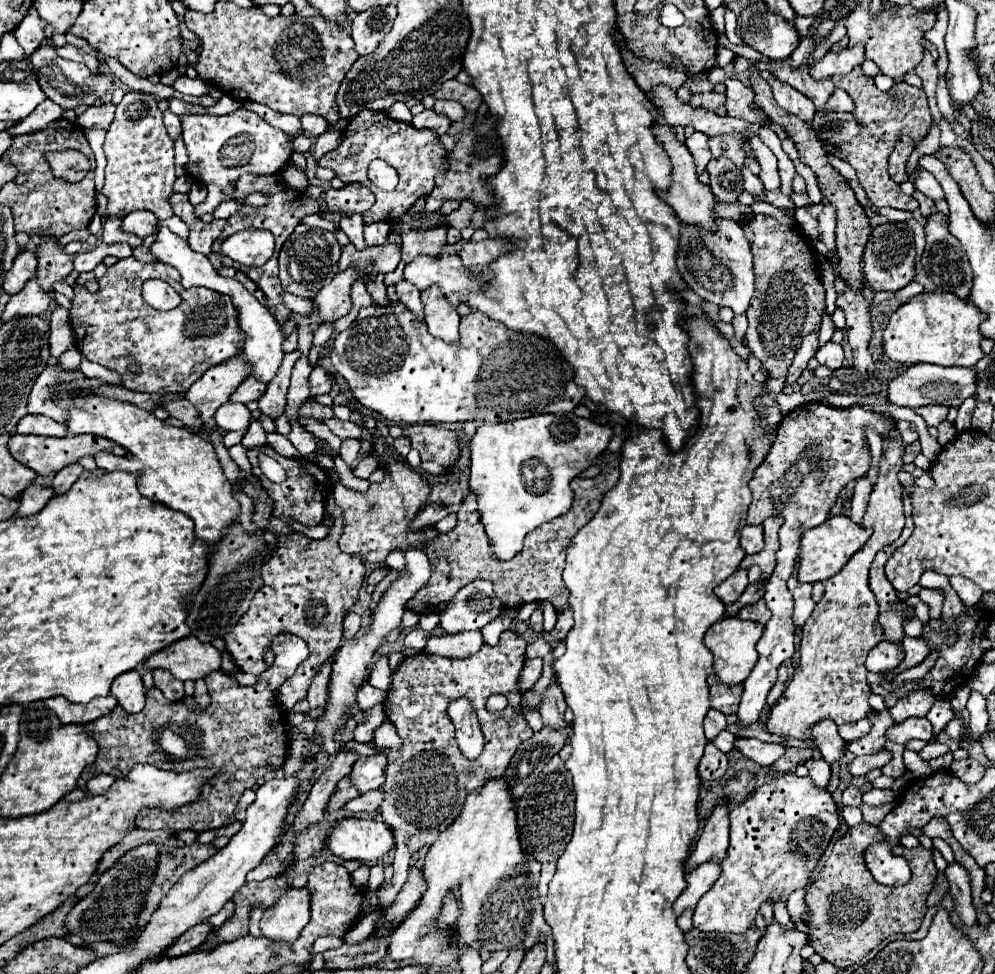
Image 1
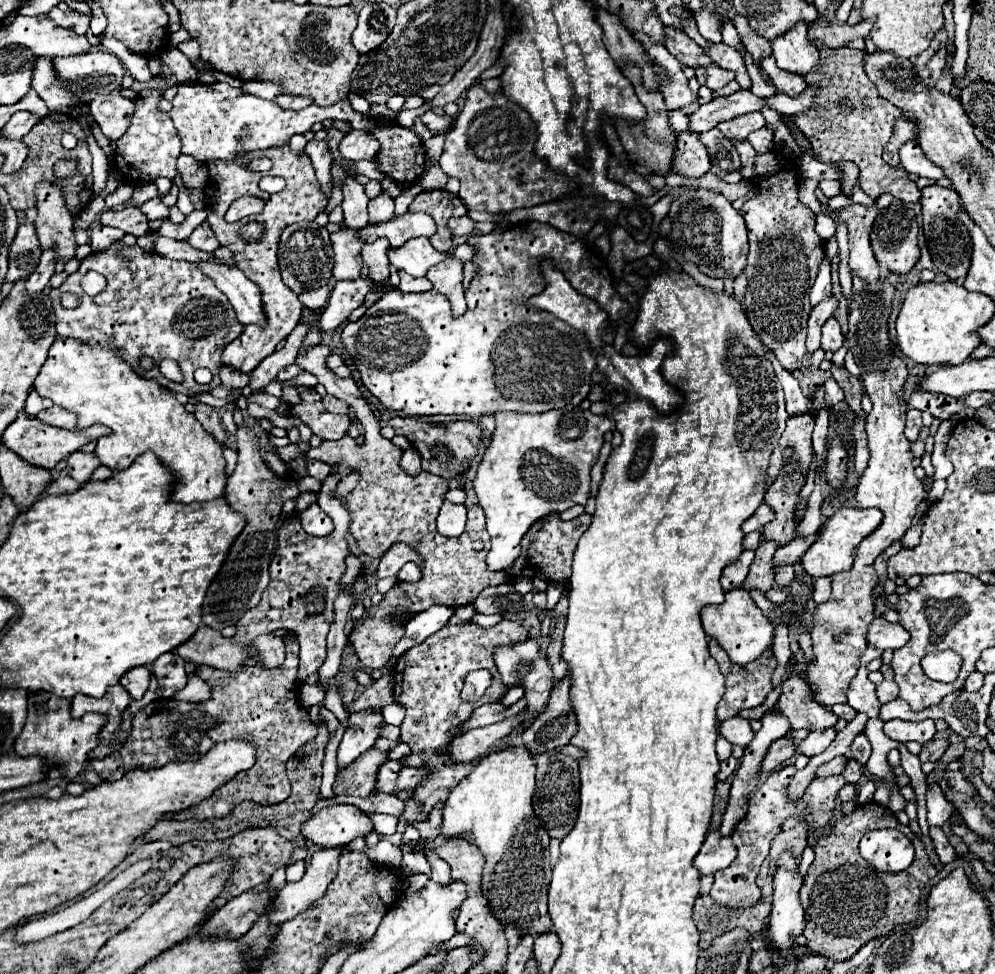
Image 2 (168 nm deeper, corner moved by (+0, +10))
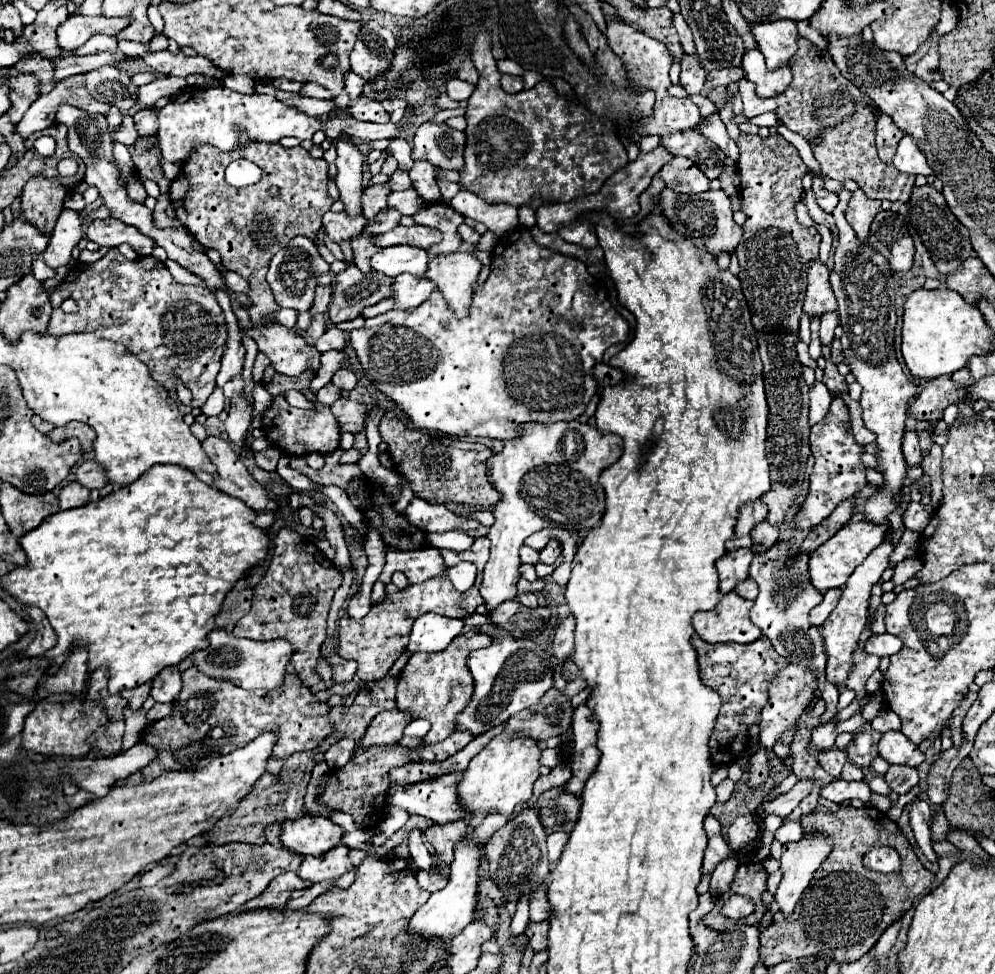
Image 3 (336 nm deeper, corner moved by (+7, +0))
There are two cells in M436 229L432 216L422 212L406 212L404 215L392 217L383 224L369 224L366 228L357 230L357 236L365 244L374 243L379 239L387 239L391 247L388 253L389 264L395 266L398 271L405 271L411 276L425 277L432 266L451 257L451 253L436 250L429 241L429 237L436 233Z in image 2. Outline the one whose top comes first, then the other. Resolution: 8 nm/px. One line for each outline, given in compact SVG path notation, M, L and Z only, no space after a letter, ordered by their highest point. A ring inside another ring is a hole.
M406 212L404 215L392 217L383 224L369 224L366 228L357 230L357 236L365 244L387 239L390 247L396 249L411 238L433 236L436 229L432 216L422 212Z
M424 236L411 238L400 248L390 248L388 253L389 264L415 277L425 277L432 266L450 257L451 253L436 250L429 237Z

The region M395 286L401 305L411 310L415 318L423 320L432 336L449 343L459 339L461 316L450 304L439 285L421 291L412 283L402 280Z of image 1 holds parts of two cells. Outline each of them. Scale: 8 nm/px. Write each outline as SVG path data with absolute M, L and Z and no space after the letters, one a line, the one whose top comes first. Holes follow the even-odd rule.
M402 280L395 285L399 302L413 312L415 318L422 320L424 316L424 304L421 300L421 290L417 290L412 283Z
M433 285L421 291L421 300L424 304L423 322L428 325L428 331L435 338L454 343L460 336L461 316L443 294L439 285Z

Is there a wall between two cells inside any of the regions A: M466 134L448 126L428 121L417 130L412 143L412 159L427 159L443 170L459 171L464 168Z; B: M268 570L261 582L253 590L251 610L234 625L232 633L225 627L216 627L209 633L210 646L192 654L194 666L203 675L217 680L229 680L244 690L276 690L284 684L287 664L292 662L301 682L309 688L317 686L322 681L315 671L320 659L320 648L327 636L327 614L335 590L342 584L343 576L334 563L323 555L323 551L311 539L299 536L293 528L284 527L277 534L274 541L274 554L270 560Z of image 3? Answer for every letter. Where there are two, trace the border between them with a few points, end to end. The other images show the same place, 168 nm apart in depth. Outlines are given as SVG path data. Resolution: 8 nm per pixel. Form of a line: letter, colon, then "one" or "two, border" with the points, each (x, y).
A: one
B: two, border (232, 634), (261, 641), (284, 638), (295, 649), (291, 657), (292, 661)

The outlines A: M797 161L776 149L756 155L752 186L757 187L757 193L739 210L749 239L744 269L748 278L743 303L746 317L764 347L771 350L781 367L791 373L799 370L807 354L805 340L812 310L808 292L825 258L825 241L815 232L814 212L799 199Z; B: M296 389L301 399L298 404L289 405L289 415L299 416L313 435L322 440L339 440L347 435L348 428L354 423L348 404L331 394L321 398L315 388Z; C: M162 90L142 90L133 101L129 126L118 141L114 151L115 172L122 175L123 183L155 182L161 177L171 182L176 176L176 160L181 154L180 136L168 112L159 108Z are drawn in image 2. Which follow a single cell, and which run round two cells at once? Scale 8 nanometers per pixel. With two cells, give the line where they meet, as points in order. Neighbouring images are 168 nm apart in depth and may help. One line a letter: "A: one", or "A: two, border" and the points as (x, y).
A: one
B: two, border (321, 398), (322, 406), (330, 412), (349, 413)
C: one

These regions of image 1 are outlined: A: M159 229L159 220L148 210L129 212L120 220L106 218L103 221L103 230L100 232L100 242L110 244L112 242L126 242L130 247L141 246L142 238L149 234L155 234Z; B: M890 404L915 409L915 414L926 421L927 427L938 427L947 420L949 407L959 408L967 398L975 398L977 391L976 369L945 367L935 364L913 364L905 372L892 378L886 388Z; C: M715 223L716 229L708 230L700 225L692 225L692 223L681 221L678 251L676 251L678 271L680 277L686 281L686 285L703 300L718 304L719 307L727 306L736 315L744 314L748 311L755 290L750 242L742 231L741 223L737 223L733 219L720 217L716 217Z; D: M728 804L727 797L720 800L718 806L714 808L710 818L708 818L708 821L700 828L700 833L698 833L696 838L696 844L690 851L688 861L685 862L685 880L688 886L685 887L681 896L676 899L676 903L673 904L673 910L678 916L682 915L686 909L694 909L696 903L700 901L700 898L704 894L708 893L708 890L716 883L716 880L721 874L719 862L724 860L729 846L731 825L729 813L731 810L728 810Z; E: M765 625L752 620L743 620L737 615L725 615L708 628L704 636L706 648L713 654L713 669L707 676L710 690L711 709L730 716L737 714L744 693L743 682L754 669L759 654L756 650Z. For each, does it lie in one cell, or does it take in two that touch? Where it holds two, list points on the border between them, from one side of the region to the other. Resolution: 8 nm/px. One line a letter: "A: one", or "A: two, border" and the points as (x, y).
A: two, border (121, 221), (120, 228), (122, 230), (137, 235), (141, 239)
B: two, border (948, 407), (941, 404), (927, 404), (920, 405), (915, 409)
C: one
D: two, border (718, 863), (715, 861), (704, 862), (686, 872)
E: two, border (711, 671), (725, 684), (742, 684)

